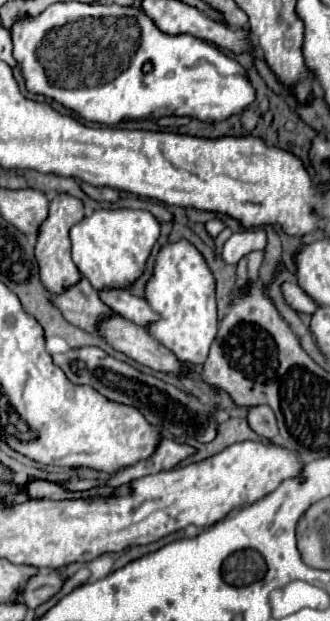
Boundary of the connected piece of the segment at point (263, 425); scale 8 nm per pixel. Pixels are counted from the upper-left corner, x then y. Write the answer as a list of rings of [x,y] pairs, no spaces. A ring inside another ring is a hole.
[[[256,405],[248,411],[248,423],[250,427],[266,437],[266,439],[272,439],[276,433],[278,433],[278,427],[276,427],[276,417],[272,413],[272,409],[268,405]]]

